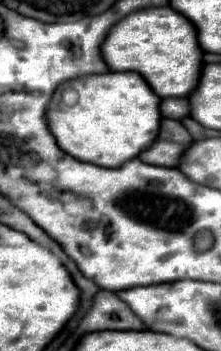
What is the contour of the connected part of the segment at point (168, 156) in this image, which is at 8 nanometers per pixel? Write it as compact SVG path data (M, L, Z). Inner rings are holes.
M163 120L161 122L161 134L155 140L153 148L145 150L145 156L139 156L143 162L149 162L153 166L167 166L177 168L181 156L185 150L193 144L191 134L181 122L175 120Z

